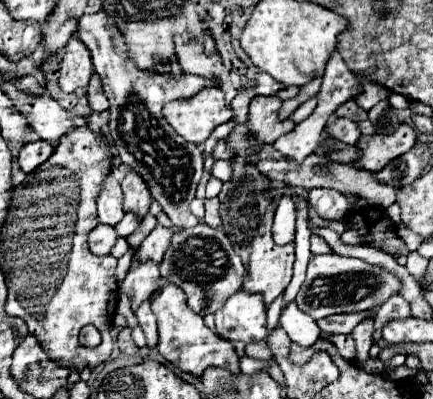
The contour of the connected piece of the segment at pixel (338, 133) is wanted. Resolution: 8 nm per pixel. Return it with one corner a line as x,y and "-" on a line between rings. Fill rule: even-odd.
332,117
326,125
330,129
330,133
334,133
334,137
338,137
342,143
350,143
356,145
358,139
362,137
358,125
350,119
340,119
340,117

